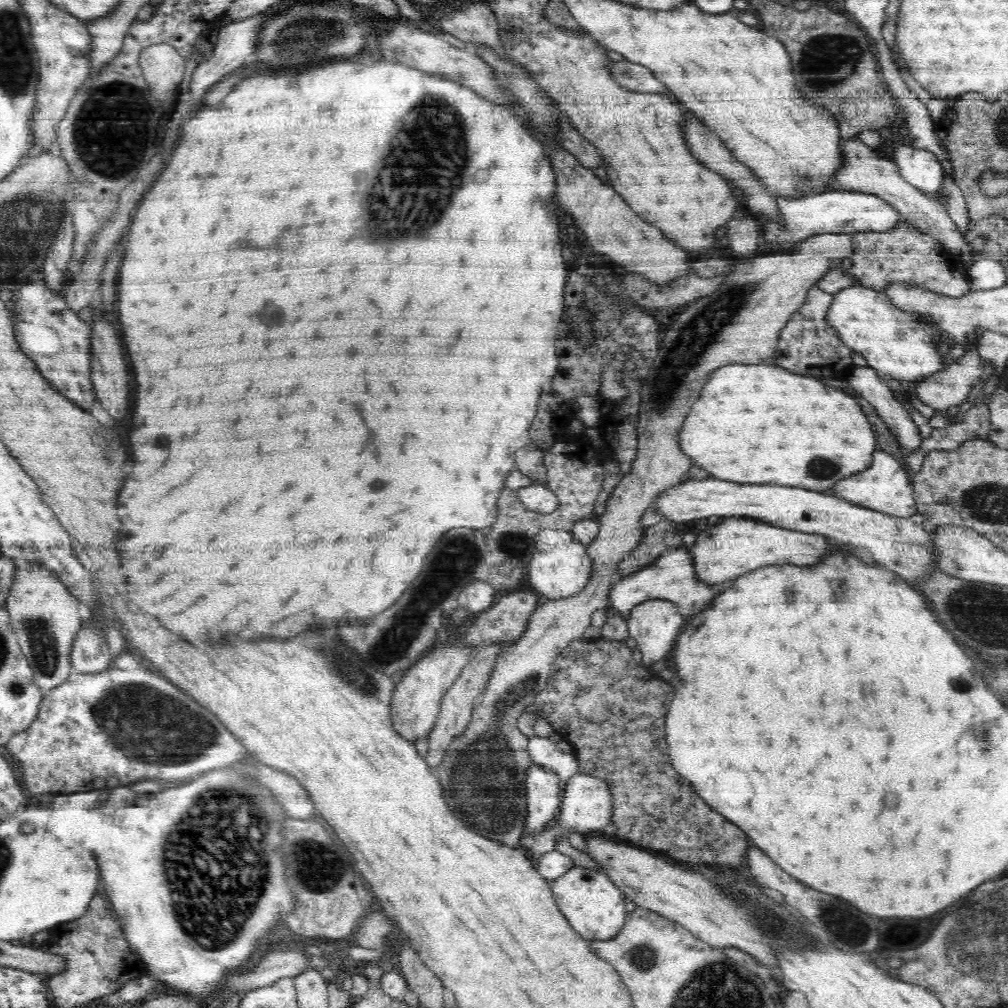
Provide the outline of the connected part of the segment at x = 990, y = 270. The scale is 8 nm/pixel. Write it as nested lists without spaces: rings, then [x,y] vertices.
[[[977,257],[970,264],[969,272],[970,275],[965,277],[969,292],[992,290],[1006,284],[1006,272],[1000,261]]]

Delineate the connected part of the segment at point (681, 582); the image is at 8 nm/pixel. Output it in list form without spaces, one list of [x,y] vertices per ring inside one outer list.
[[[676,547],[660,555],[650,566],[644,567],[625,577],[616,577],[608,596],[609,604],[624,618],[630,616],[631,610],[644,601],[670,601],[678,607],[681,615],[690,618],[706,610],[711,600],[716,597],[712,584],[698,582],[695,577],[692,555],[686,547]]]

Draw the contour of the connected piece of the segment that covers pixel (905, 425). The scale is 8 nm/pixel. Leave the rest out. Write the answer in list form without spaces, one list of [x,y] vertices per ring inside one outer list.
[[[854,366],[844,378],[843,385],[867,400],[876,414],[887,424],[890,432],[905,452],[916,450],[923,441],[918,426],[910,417],[911,408],[896,397],[872,367]]]

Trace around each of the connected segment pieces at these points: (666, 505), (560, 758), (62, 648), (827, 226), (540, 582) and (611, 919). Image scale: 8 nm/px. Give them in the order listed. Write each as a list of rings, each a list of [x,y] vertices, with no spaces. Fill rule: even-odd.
[[[714,478],[688,479],[660,492],[650,505],[655,512],[664,516],[664,521],[672,521],[681,527],[710,516],[742,517],[778,528],[821,534],[860,550],[870,561],[890,569],[911,583],[914,580],[928,580],[937,567],[934,564],[936,553],[932,549],[934,535],[930,527],[864,508],[830,492],[772,484],[730,484]]]
[[[534,735],[527,742],[527,749],[532,762],[542,765],[560,777],[565,784],[569,778],[578,774],[578,759],[575,753],[568,754],[560,751],[549,737]]]
[[[33,562],[15,563],[16,576],[10,597],[6,601],[6,610],[16,631],[22,654],[33,670],[35,683],[44,695],[48,695],[52,688],[70,678],[73,671],[70,652],[85,615],[79,600],[68,593],[66,586],[52,572],[39,568],[39,564]]]
[[[826,190],[804,197],[789,199],[776,196],[779,220],[759,220],[763,240],[763,250],[787,251],[795,243],[803,241],[806,237],[819,234],[854,234],[860,231],[887,231],[898,221],[905,218],[887,202],[873,194],[863,192],[848,192],[847,190]]]
[[[542,529],[535,536],[535,551],[531,556],[530,562],[527,564],[527,580],[526,588],[532,590],[534,593],[539,594],[543,600],[562,599],[579,594],[591,575],[592,560],[587,555],[586,545],[580,544],[574,538],[571,531],[562,529]]]
[[[574,865],[566,874],[550,883],[558,908],[581,938],[588,942],[592,940],[612,940],[622,930],[626,922],[626,902],[628,900],[625,898],[625,894],[604,873],[592,868]]]

